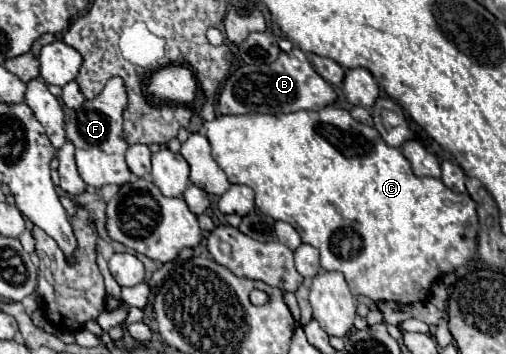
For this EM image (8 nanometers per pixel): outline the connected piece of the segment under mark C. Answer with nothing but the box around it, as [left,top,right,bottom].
[205,105,479,305]

